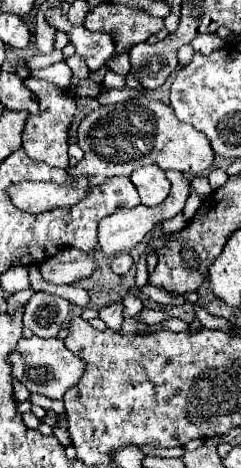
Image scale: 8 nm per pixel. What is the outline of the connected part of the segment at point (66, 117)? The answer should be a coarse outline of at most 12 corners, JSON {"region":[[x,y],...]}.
{"region":[[27,78],[41,110],[25,122],[23,150],[67,168],[77,102],[55,84]]}

